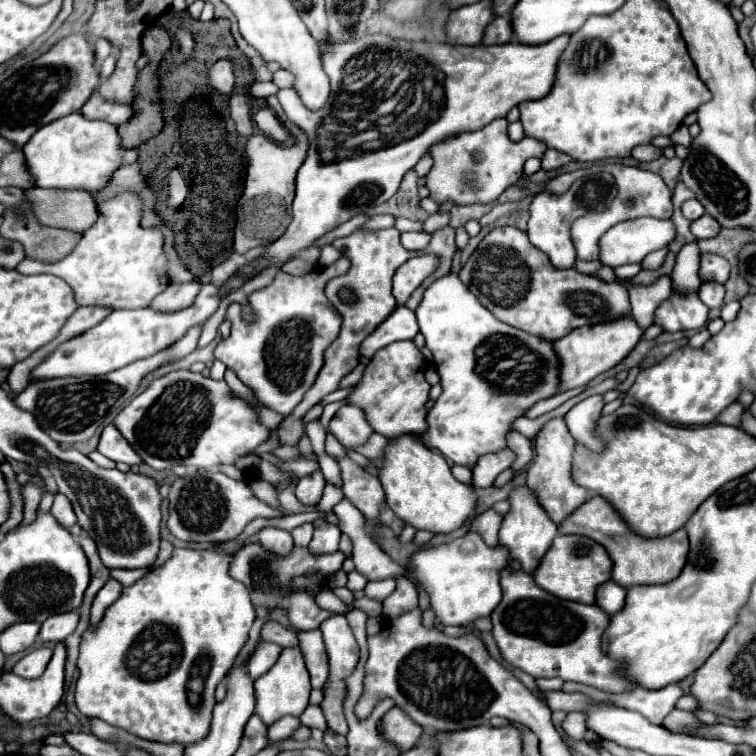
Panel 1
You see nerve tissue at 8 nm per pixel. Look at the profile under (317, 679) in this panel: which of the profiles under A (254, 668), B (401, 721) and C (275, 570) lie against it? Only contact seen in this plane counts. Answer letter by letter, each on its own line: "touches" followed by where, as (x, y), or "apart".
A: apart
B: apart
C: touches (308, 630)

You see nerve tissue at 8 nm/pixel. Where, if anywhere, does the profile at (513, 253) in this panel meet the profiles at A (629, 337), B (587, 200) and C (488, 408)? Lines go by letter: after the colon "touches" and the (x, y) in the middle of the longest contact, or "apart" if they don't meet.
A: touches (591, 325)
B: touches (545, 253)
C: touches (495, 316)

